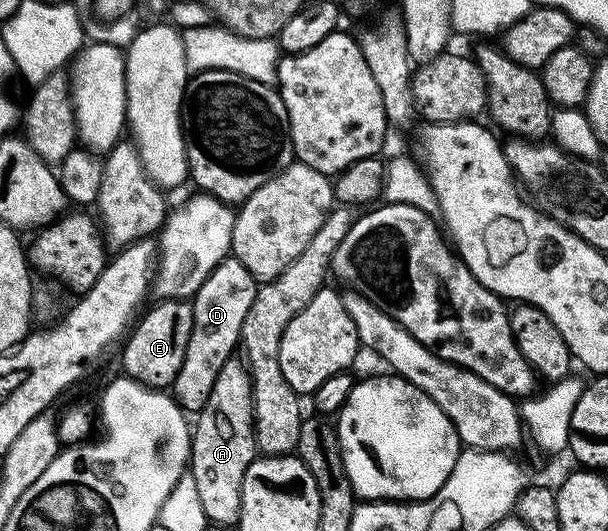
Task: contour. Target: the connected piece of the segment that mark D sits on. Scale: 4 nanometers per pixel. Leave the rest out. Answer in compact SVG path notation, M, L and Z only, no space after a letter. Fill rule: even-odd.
M227 257L205 277L191 301L193 304L193 327L191 340L187 340L187 356L179 376L175 376L171 387L172 397L185 412L196 412L203 408L207 396L211 396L211 384L219 376L219 368L228 358L234 357L241 340L243 320L247 320L247 308L255 300L259 283L239 264L235 257Z

